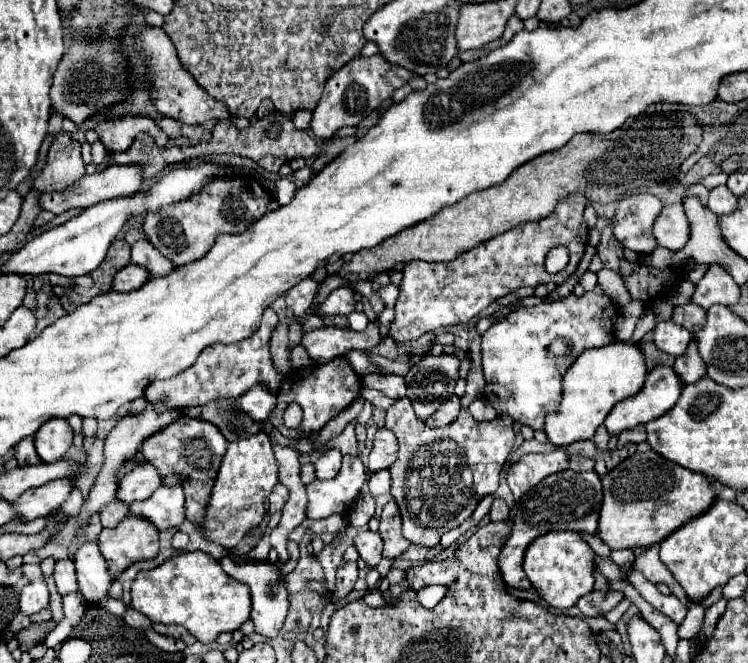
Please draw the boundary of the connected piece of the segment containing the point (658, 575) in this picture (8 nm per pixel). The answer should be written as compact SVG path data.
M651 546L647 552L643 552L641 556L637 556L635 560L635 568L639 568L653 584L667 584L671 588L671 592L675 595L686 607L689 605L687 594L681 590L681 586L675 584L671 572L667 570L667 566L663 566L663 562L659 560L659 546Z

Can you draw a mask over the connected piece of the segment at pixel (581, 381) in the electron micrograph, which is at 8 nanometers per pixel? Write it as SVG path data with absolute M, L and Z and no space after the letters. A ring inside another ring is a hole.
M617 340L609 346L583 352L563 378L563 400L559 408L555 412L549 412L545 418L545 432L549 436L549 442L563 448L577 440L593 438L595 430L603 424L611 408L617 402L635 396L643 388L645 378L645 356L637 344Z

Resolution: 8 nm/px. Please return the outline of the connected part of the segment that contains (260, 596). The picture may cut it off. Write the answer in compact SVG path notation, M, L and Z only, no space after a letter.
M223 556L219 560L223 564L223 570L233 576L235 580L247 584L251 588L251 598L253 598L253 610L251 610L251 620L255 624L255 632L267 638L275 638L285 622L285 616L289 612L289 592L285 584L281 582L279 574L281 568L271 562L247 562L247 564L235 564L229 556Z

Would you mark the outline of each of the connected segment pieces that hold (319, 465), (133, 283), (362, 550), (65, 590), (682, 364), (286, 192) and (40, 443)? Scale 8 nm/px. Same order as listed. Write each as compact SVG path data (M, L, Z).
M335 448L325 450L319 460L313 464L315 466L315 478L317 480L327 480L327 478L335 478L339 468L341 468L341 452Z
M127 264L123 270L119 270L119 272L115 274L115 280L113 280L111 290L117 290L117 292L137 290L137 288L141 288L147 280L149 280L149 272L147 272L143 266Z
M371 530L359 532L359 534L353 538L353 546L357 548L361 560L363 560L369 568L375 568L375 566L379 564L379 560L383 558L383 556L381 556L383 540L381 540L379 532L371 532Z
M69 558L55 560L53 578L55 578L55 586L57 586L61 596L77 590L77 574L75 574L75 566L73 566L73 562Z
M691 342L687 352L675 360L673 370L679 376L683 386L693 384L693 382L697 382L699 378L705 376L705 364L703 364L703 360L701 360L701 356L697 352L697 344L695 342Z
M279 178L277 180L277 202L279 204L289 204L293 194L295 194L295 184L289 178Z
M47 420L43 428L35 434L35 450L43 462L55 462L63 458L73 444L73 430L69 422L63 420Z

